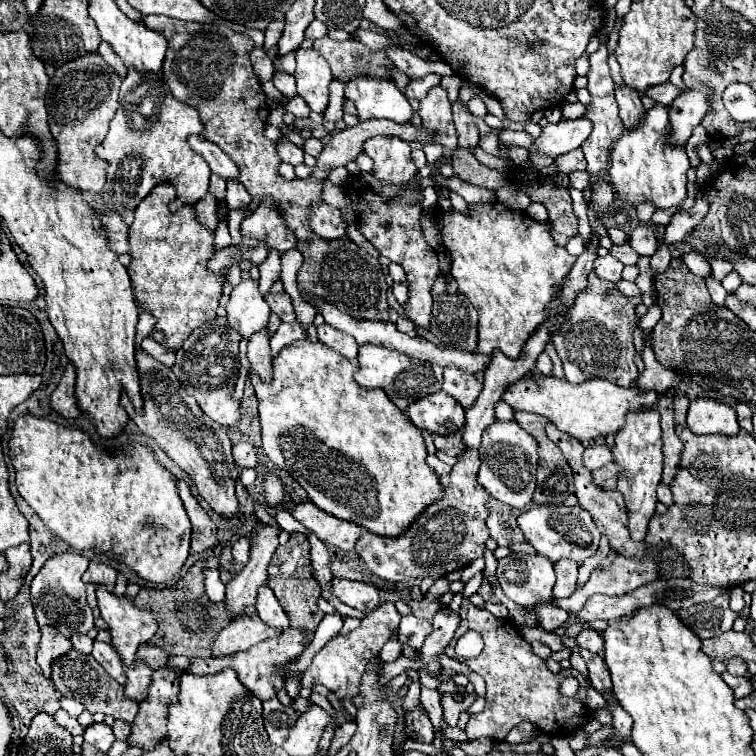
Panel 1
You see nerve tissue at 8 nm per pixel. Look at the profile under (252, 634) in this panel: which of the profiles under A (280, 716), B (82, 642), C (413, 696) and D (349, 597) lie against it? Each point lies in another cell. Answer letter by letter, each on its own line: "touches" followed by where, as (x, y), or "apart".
A: apart
B: apart
C: apart
D: apart

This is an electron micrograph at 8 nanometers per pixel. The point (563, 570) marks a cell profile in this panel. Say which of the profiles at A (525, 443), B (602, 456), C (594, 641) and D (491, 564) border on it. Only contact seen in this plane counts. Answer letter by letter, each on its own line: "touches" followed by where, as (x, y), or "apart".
A: apart
B: apart
C: apart
D: apart

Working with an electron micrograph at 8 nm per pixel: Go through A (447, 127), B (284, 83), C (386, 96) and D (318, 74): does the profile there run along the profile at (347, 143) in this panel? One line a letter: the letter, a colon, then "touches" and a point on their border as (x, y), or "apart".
A: touches (426, 130)
B: apart
C: touches (387, 119)
D: apart

